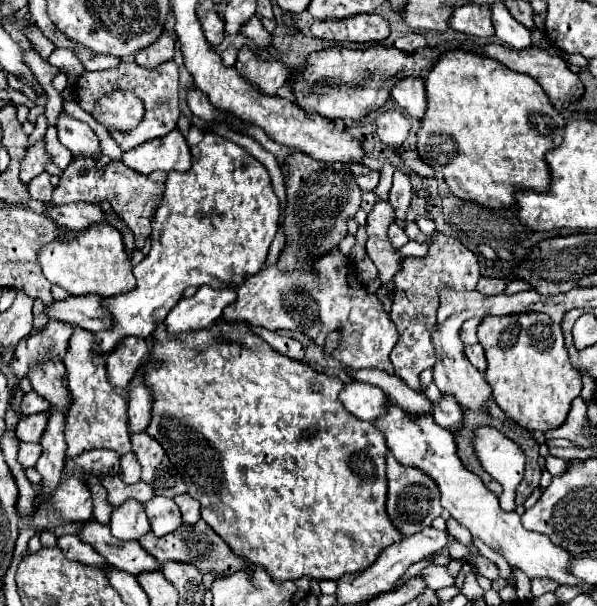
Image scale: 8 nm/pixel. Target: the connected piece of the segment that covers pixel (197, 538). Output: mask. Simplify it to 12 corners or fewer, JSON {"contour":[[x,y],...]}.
{"contour":[[202,520],[138,542],[160,564],[182,560],[230,576],[244,558]]}

